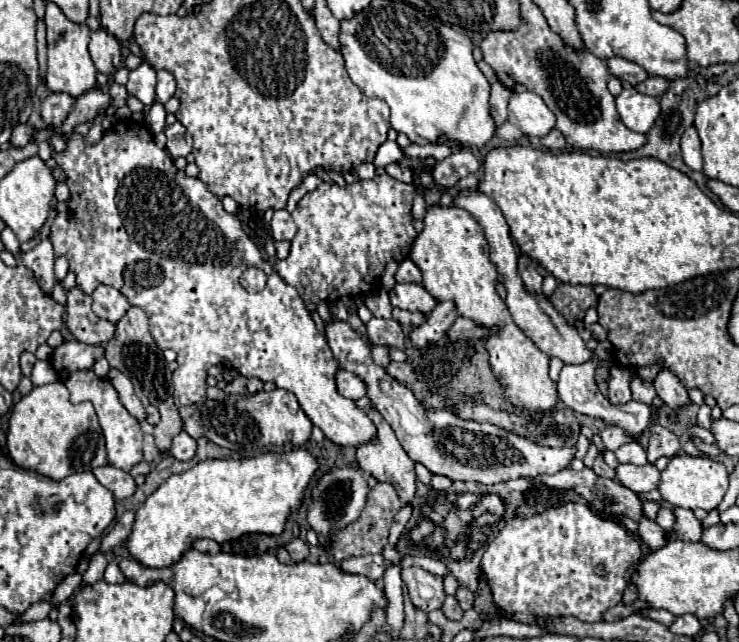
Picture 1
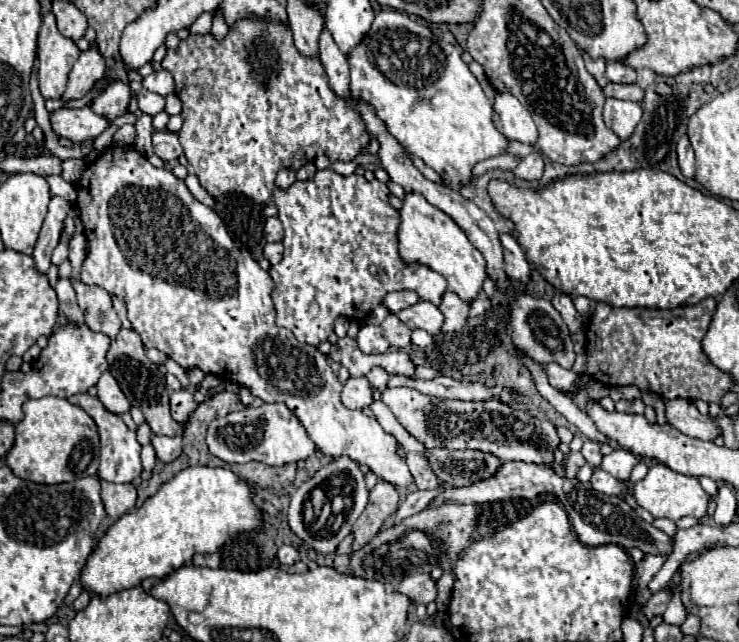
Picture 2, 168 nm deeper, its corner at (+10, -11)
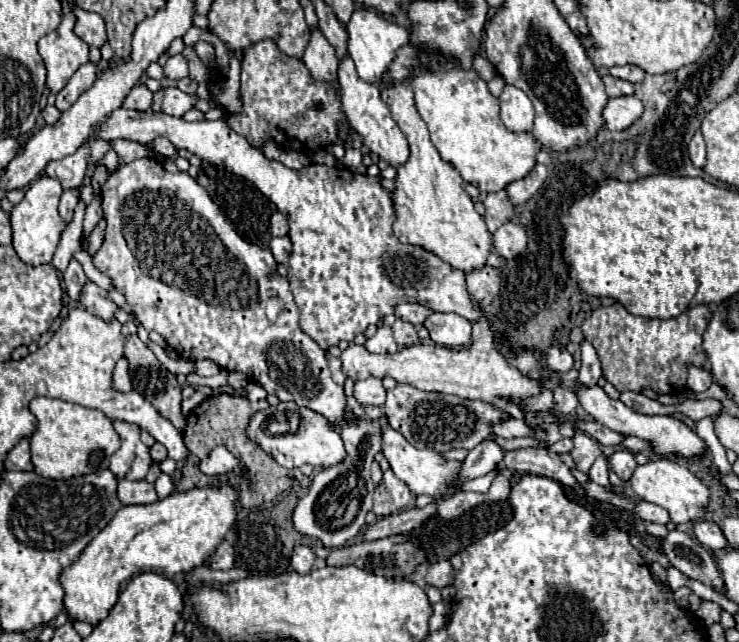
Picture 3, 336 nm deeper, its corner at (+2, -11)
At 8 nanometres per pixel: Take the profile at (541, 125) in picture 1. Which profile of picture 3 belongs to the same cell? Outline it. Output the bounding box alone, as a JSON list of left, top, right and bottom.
[500,86,534,132]

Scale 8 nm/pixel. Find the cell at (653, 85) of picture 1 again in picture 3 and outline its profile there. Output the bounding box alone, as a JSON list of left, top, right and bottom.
[602,72,634,98]

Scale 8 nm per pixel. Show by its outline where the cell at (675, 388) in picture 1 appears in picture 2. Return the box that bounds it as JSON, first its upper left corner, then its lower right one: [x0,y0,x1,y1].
[666,398,722,440]

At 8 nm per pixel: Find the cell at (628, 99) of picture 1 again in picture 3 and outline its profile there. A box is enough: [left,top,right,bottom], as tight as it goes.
[602,96,644,130]

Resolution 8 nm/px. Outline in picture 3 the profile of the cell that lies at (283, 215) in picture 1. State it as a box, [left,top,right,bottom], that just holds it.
[270,212,288,236]

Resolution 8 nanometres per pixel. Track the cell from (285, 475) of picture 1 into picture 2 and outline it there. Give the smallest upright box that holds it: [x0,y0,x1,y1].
[80,466,260,596]

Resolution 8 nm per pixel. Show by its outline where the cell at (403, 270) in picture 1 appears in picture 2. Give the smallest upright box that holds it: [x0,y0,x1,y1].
[384,292,418,314]

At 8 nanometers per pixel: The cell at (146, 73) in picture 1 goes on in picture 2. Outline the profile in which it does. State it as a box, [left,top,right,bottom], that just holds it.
[138,88,166,114]

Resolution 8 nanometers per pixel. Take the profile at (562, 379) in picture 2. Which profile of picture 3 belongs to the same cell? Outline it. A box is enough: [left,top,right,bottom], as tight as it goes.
[546,346,574,374]

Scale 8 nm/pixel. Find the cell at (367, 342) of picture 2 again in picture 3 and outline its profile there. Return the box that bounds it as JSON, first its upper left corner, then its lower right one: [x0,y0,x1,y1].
[366,326,396,354]

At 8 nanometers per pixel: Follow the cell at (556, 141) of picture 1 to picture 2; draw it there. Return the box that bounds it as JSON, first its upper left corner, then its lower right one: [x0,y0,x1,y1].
[512,152,544,182]

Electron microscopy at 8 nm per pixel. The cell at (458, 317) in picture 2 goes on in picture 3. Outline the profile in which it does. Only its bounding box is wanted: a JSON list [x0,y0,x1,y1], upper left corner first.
[466,266,500,308]

